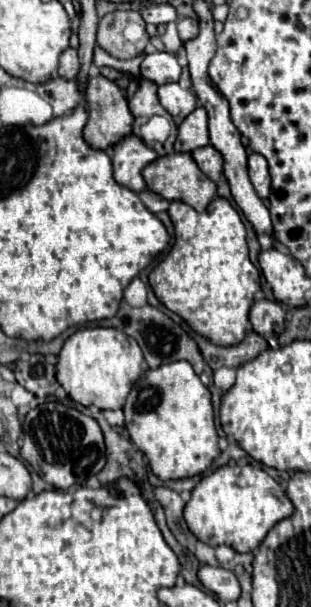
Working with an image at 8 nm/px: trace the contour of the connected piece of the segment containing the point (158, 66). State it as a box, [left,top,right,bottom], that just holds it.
[140,51,182,85]

